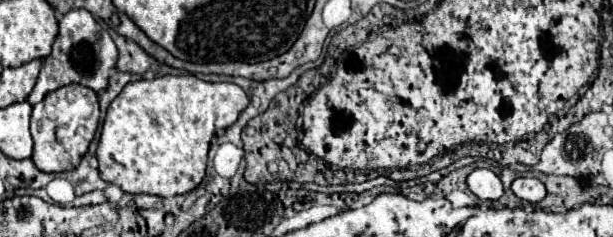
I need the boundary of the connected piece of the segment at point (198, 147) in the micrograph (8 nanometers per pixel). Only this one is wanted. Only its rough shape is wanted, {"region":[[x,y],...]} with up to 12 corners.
{"region":[[139,79],[109,105],[99,173],[125,193],[185,195],[235,83]]}

